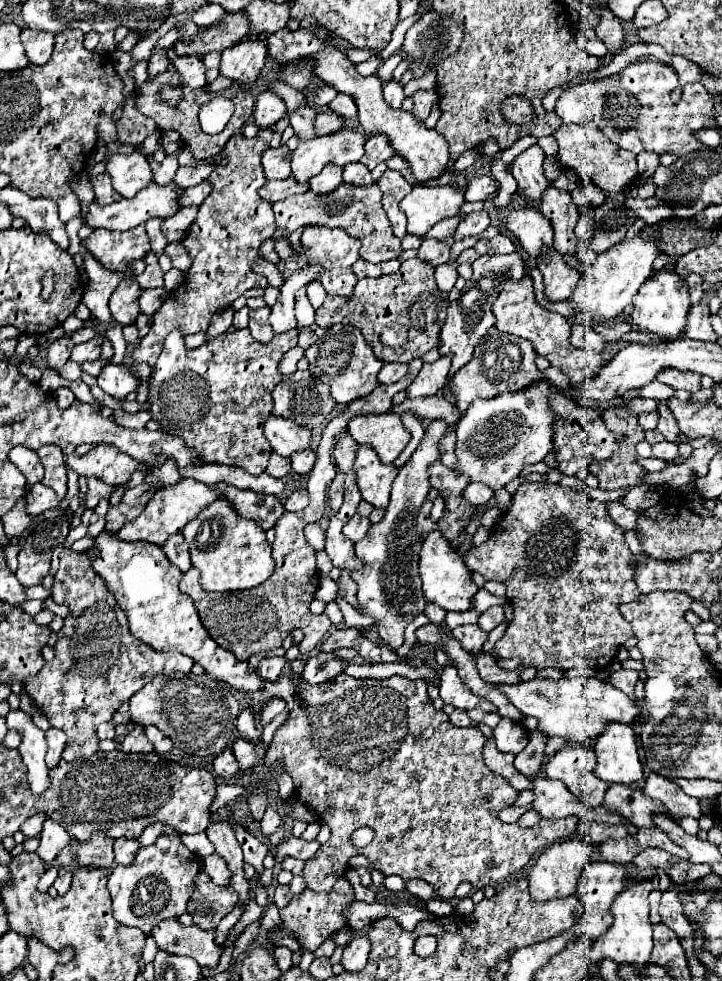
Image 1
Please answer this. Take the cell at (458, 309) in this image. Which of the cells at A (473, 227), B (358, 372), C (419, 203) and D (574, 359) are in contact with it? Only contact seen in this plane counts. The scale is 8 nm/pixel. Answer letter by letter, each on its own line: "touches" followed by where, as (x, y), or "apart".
A: apart
B: apart
C: apart
D: touches (499, 292)

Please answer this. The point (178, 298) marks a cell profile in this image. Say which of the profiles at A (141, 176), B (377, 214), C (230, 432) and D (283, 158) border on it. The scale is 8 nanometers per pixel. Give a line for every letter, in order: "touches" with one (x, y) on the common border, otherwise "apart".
A: apart
B: touches (274, 216)
C: touches (163, 344)
D: touches (262, 165)

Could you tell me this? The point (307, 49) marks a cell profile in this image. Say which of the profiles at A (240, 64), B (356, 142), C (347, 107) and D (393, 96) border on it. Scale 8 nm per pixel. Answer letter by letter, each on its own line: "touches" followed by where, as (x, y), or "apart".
A: touches (265, 43)
B: touches (363, 132)
C: touches (352, 100)
D: touches (386, 101)

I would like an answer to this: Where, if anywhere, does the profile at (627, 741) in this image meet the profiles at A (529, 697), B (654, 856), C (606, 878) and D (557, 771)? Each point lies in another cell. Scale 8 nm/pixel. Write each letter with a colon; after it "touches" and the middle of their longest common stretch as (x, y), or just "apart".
A: touches (606, 725)
B: apart
C: apart
D: touches (595, 766)

